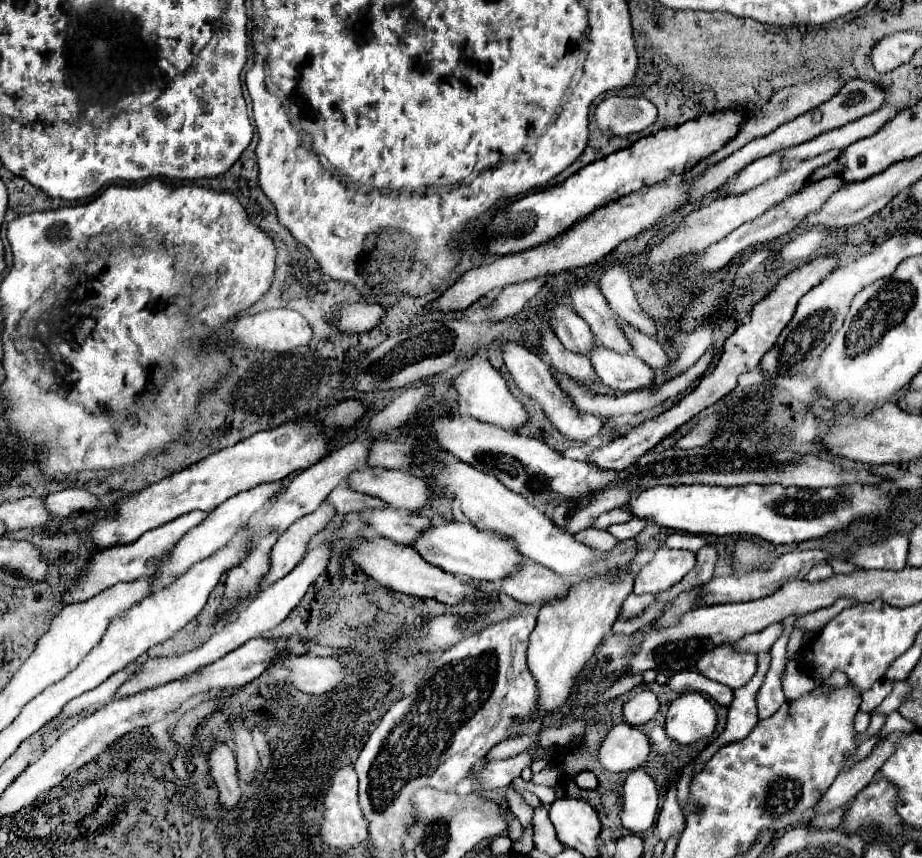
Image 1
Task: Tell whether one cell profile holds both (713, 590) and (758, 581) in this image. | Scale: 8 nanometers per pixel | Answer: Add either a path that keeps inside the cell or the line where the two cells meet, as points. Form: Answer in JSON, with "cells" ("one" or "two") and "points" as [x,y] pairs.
{"cells":"one","points":[[735,588]]}

